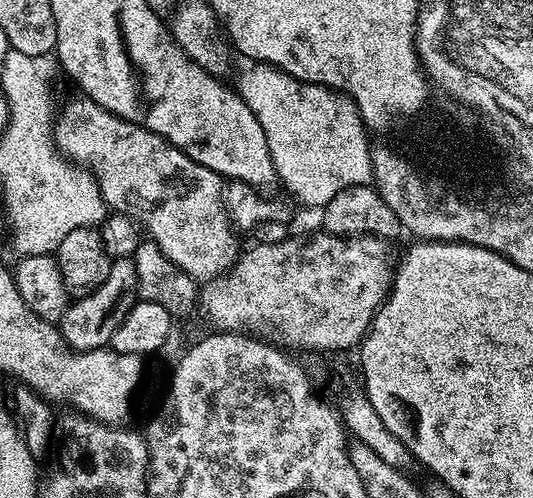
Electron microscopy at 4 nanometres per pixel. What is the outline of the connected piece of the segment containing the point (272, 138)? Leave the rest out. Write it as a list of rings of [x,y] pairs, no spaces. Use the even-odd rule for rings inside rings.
[[[253,63],[252,68],[248,68],[240,76],[240,85],[238,91],[242,99],[246,102],[246,106],[250,106],[250,110],[254,110],[254,118],[258,118],[258,126],[262,126],[262,134],[266,134],[266,146],[270,146],[270,158],[274,162],[274,170],[276,171],[276,179],[284,188],[297,200],[300,204],[305,204],[308,208],[323,209],[325,204],[330,202],[330,198],[334,198],[334,194],[338,194],[338,190],[346,190],[350,186],[362,186],[363,184],[371,185],[374,177],[372,175],[372,154],[373,149],[368,148],[368,136],[364,126],[364,120],[360,117],[356,105],[348,99],[342,92],[333,92],[331,88],[324,88],[321,84],[307,84],[301,80],[296,80],[290,74],[286,74],[282,70],[278,70],[273,64]]]

